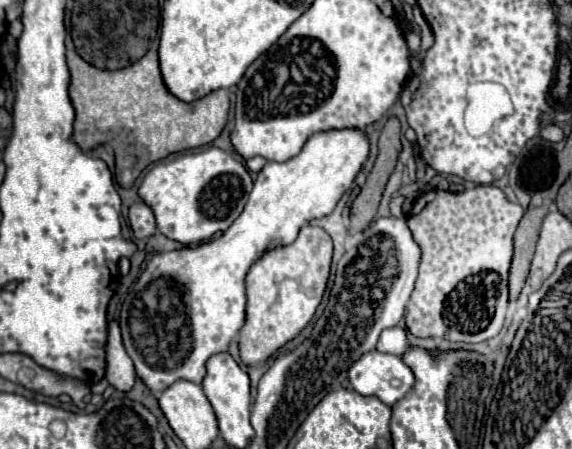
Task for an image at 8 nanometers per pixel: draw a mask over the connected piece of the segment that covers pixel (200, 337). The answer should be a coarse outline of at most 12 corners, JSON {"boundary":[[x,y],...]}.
{"boundary":[[323,131],[269,161],[217,239],[155,253],[119,309],[135,373],[201,383],[245,275],[333,211],[369,155]]}

